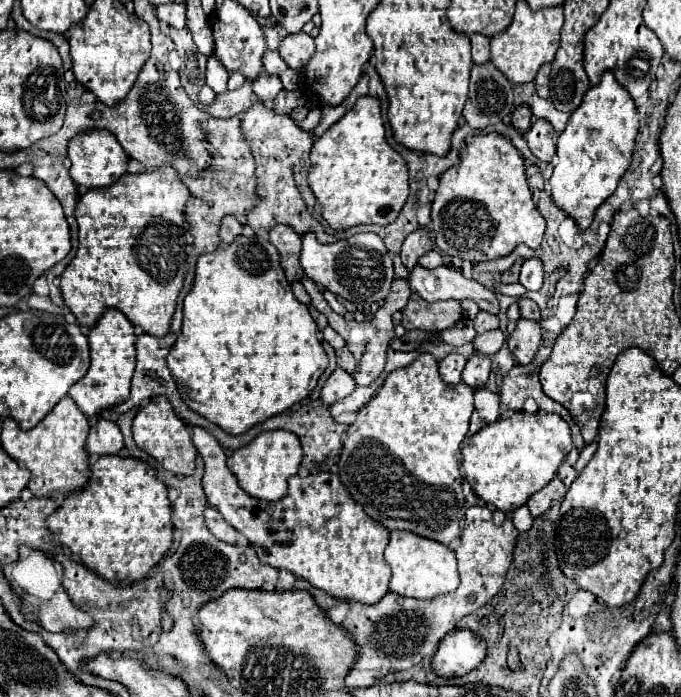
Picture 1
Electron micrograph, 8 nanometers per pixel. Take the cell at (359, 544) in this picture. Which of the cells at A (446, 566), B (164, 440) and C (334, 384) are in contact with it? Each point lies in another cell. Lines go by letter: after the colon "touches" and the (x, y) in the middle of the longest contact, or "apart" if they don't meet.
A: touches (387, 563)
B: touches (193, 441)
C: apart

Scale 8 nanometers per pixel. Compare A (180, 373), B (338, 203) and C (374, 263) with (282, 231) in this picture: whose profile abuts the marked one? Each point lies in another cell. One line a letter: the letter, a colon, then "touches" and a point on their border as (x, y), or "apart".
A: touches (279, 260)
B: apart
C: touches (299, 257)

